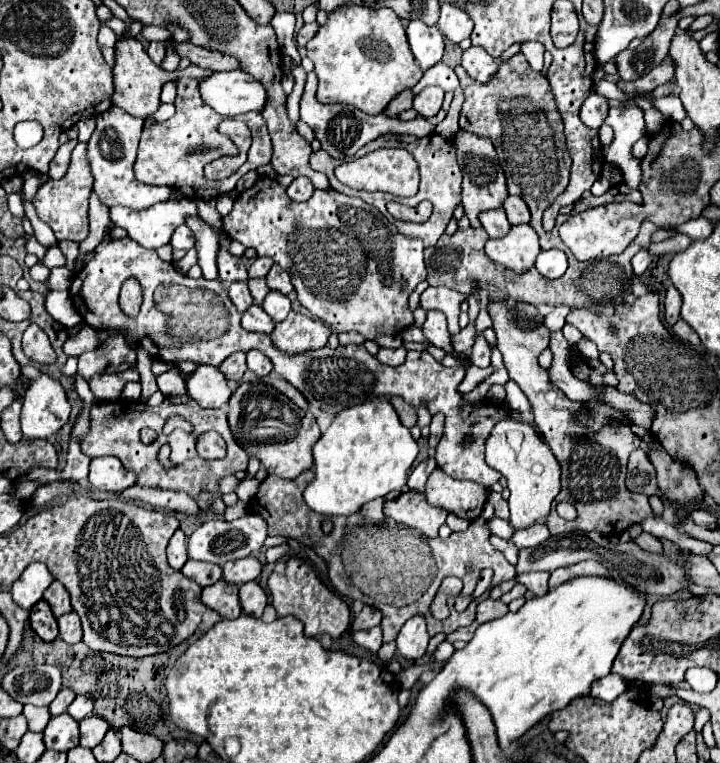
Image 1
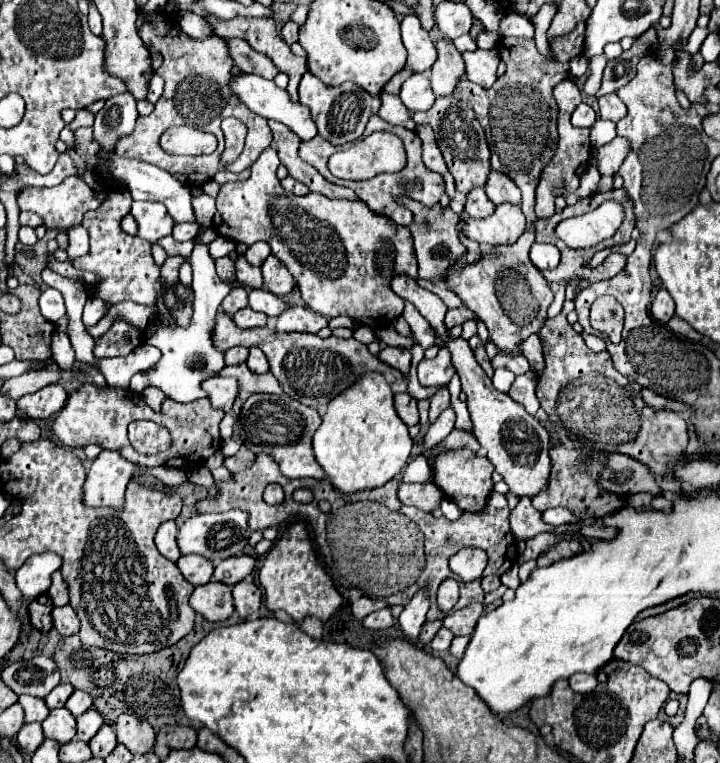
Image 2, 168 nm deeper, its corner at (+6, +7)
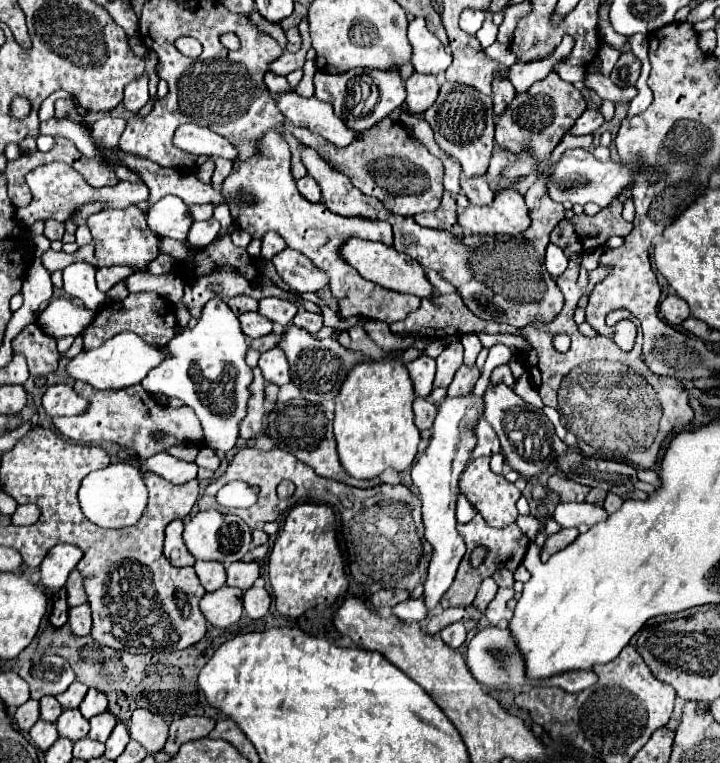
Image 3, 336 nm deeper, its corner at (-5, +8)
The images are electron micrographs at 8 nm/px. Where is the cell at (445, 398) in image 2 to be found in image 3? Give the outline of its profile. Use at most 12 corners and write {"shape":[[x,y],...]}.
{"shape":[[460,366],[452,384],[448,396],[470,394],[480,370]]}

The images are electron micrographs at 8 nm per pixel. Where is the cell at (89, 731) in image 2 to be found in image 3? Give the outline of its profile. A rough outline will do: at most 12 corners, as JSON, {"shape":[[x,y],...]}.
{"shape":[[114,714],[90,718],[92,740],[106,742],[116,726]]}

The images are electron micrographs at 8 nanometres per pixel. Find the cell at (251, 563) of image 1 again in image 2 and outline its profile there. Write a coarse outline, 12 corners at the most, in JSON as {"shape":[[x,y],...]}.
{"shape":[[239,555],[215,567],[215,581],[235,585],[253,571],[253,557]]}

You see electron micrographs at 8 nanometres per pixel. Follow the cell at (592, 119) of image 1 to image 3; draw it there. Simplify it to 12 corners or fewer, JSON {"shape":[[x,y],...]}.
{"shape":[[586,108],[572,134],[592,134],[604,124],[602,112]]}

